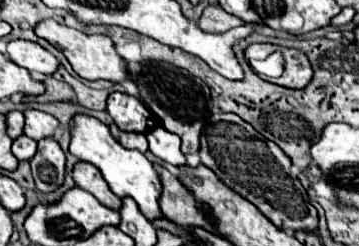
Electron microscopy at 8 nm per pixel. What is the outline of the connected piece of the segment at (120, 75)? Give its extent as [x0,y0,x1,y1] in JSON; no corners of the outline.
[35,19,127,81]

